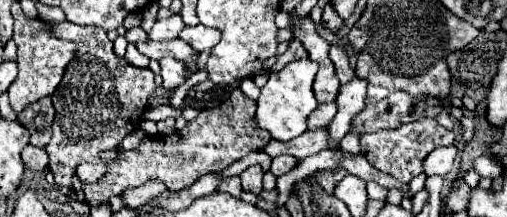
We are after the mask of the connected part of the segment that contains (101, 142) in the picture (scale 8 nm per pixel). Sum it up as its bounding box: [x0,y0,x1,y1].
[46,21,156,187]

